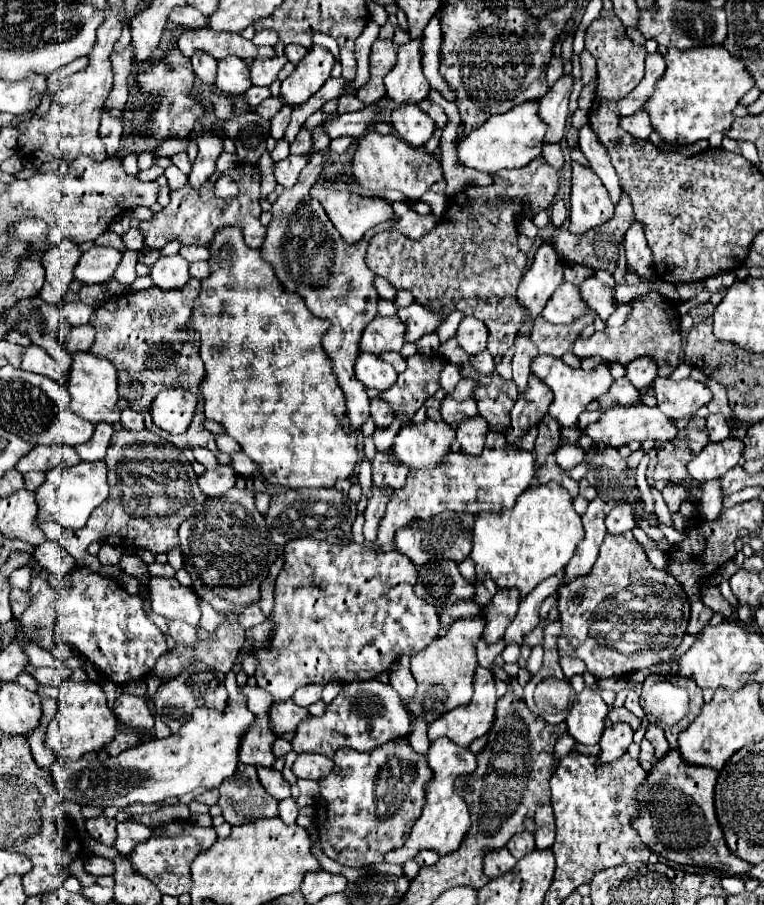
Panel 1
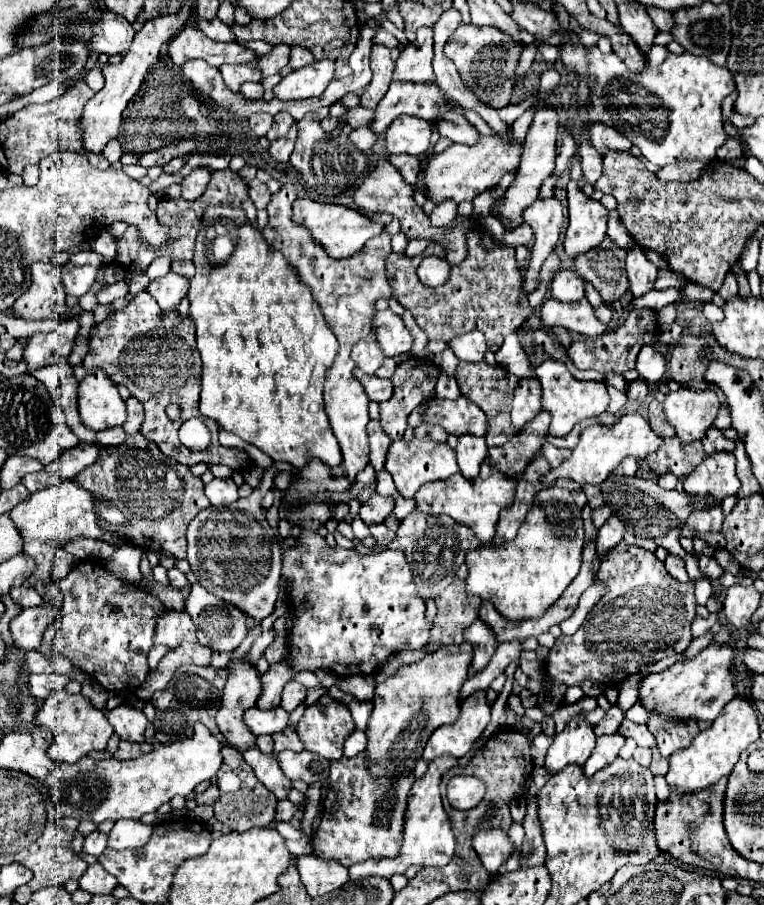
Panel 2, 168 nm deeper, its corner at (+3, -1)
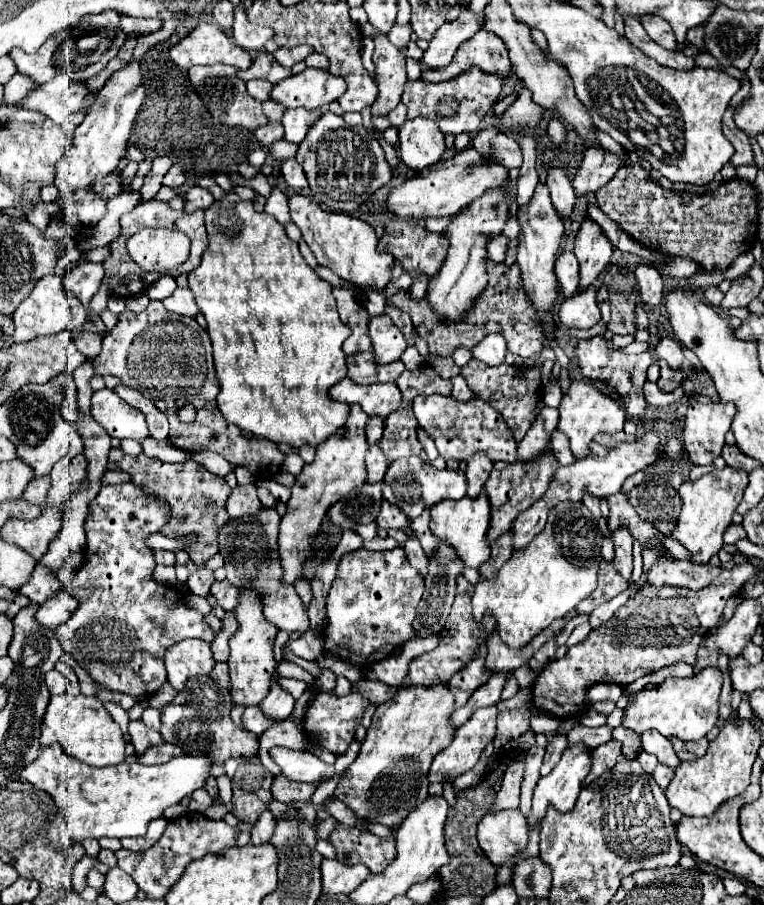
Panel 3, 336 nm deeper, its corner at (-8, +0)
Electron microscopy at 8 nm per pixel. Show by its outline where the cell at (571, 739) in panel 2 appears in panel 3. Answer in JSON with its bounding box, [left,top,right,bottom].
[527,745,591,829]

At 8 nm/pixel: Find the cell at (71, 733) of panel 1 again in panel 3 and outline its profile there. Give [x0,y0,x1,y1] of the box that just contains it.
[41,693,125,767]

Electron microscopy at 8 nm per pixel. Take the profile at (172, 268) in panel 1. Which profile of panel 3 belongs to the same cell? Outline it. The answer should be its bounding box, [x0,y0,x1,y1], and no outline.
[163,287,199,317]

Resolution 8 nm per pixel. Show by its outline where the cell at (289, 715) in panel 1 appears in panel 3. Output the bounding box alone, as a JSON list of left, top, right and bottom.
[243,705,279,735]

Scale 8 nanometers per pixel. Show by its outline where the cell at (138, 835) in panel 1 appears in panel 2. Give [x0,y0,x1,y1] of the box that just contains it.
[108,820,152,850]

